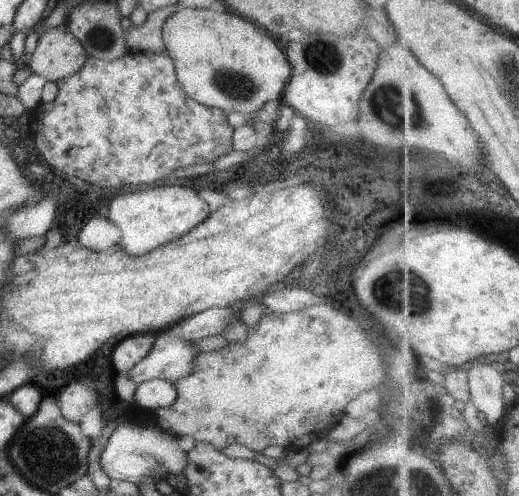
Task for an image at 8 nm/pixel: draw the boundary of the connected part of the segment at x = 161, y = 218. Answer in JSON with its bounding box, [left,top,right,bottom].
[105,186,209,255]

